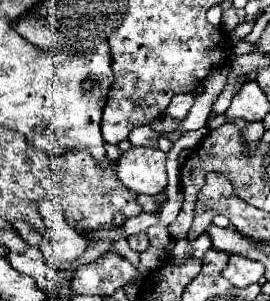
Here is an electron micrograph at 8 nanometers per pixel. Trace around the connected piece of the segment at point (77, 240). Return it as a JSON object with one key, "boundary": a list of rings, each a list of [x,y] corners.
{"boundary":[[[40,201],[38,213],[44,219],[44,235],[38,245],[44,261],[52,269],[70,269],[70,265],[84,253],[86,239],[72,227],[68,227],[62,207],[56,201]]]}

